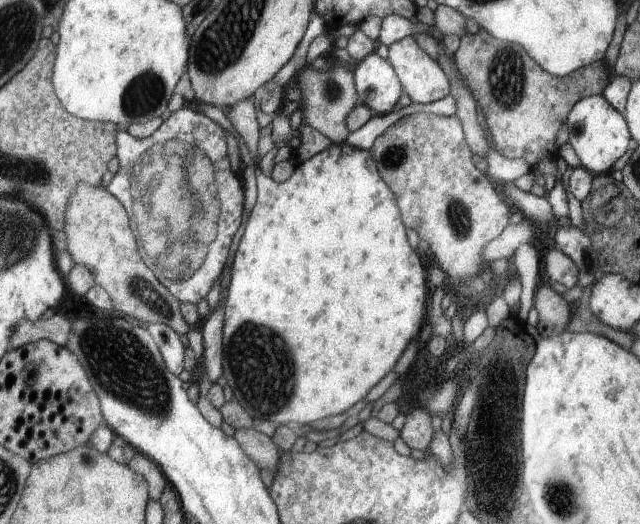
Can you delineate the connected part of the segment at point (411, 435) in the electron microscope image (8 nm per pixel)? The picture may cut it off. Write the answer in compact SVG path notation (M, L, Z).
M414 408L406 415L406 423L400 431L400 437L411 450L427 452L432 445L434 428L432 416L422 408Z

